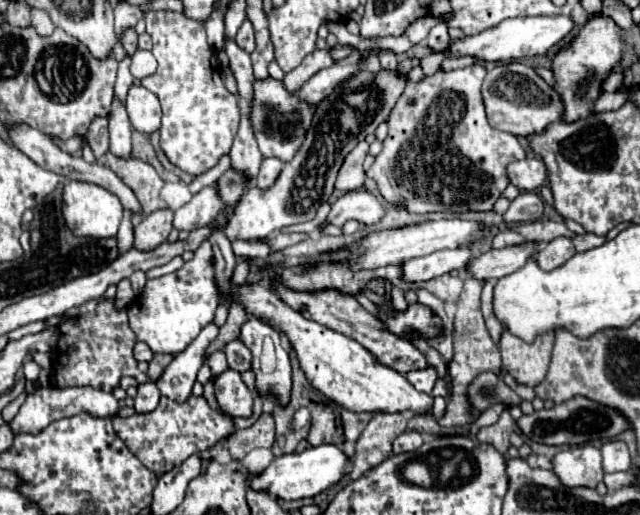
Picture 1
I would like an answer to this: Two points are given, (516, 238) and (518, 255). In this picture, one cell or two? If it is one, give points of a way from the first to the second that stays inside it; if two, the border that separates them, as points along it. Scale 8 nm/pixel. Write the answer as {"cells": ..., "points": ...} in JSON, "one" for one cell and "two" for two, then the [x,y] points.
{"cells":"two","points":[[489,247],[504,248],[511,247],[514,245],[521,245],[522,243],[526,242]]}

